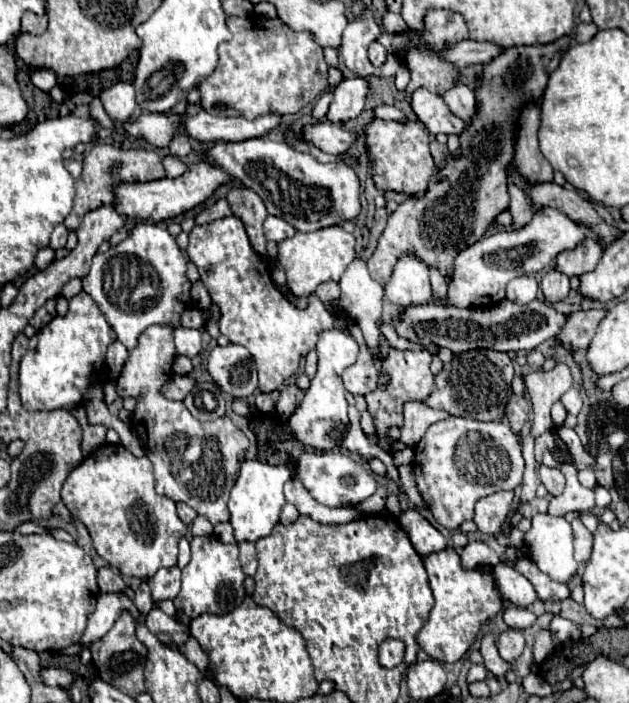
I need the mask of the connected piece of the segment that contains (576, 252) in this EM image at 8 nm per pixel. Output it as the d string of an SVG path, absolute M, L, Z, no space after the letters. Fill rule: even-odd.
M583 239L579 247L571 251L563 251L557 255L557 269L565 275L583 275L587 271L593 271L601 259L603 245L595 239Z

